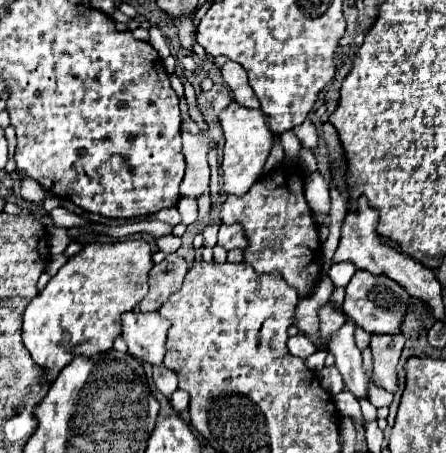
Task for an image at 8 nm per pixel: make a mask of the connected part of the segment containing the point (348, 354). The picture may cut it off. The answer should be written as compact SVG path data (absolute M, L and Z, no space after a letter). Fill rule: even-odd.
M346 322L340 330L330 334L328 350L336 356L336 368L340 370L346 388L356 398L368 396L368 400L376 408L390 406L392 404L392 392L384 390L382 386L378 388L374 384L374 380L372 380L372 354L366 348L366 350L362 350L362 356L360 356L360 350L354 342L354 332L356 332L356 324ZM362 358L364 358L364 370L362 370Z

